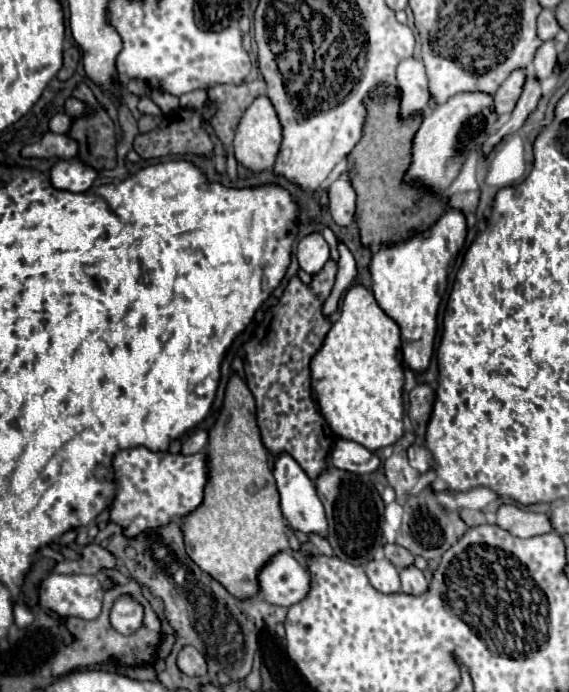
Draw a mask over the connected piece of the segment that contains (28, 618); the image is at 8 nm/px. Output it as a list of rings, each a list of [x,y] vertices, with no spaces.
[[[15,606],[15,624],[19,628],[25,628],[31,622],[33,622],[33,612],[29,608],[25,608],[25,606]]]

